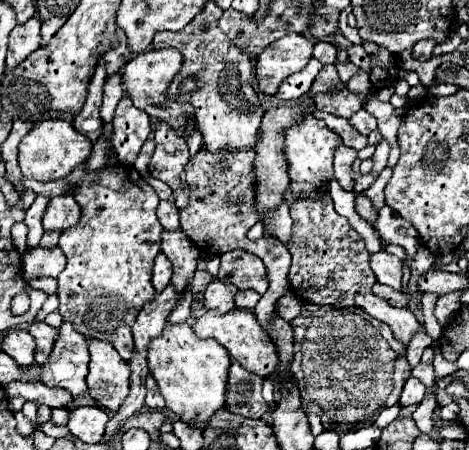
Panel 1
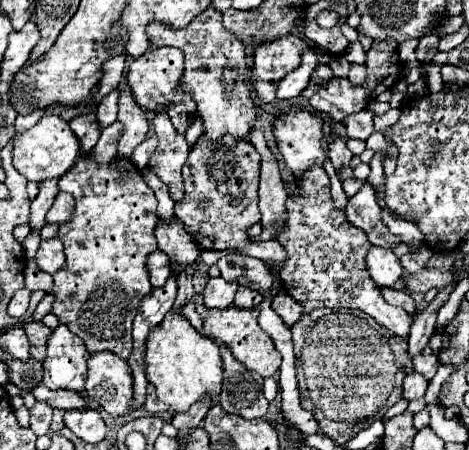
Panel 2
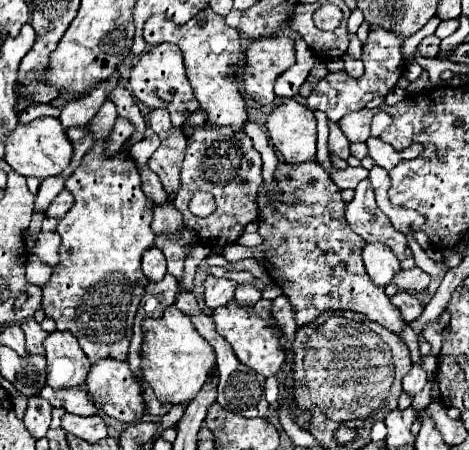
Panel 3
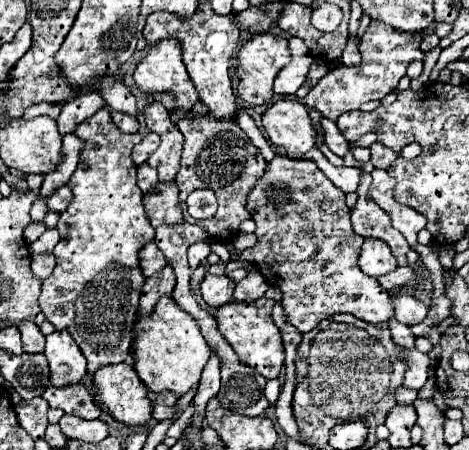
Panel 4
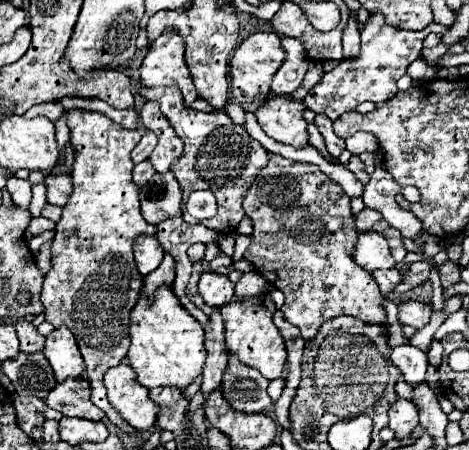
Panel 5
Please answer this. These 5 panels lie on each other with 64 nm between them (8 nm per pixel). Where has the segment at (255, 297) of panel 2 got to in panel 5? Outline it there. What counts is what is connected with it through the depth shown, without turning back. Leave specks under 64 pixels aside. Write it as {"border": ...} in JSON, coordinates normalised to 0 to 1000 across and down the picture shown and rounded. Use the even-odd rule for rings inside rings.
{"border":[[[546,600],[516,609],[516,618],[503,627],[503,658],[520,667],[554,653],[567,653],[567,622]]]}

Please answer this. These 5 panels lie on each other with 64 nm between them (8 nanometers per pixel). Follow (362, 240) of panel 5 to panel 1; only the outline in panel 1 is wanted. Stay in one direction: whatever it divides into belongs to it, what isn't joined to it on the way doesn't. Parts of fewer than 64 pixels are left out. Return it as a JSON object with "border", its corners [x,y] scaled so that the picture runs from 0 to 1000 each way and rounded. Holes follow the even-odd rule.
{"border":[[[810,556],[789,569],[789,596],[802,609],[810,631],[823,631],[840,644],[857,644],[857,578]]]}

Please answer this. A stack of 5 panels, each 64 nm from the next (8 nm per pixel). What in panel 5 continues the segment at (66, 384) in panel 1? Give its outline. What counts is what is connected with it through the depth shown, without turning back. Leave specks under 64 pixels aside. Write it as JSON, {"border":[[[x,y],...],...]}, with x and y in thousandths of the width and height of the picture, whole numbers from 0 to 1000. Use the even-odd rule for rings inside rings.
{"border":[[[119,729],[98,747],[94,791],[102,796],[119,849],[136,849],[141,840],[162,840],[179,827],[179,800],[171,791],[166,764],[145,729]]]}

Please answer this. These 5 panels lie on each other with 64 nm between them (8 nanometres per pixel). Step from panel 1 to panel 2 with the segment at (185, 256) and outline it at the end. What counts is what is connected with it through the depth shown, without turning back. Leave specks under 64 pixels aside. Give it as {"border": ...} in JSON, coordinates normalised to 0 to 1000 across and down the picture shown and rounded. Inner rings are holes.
{"border":[[[384,489],[371,493],[341,493],[341,507],[333,507],[333,533],[337,533],[337,551],[380,591],[371,600],[367,613],[384,613],[384,604],[397,591],[409,591],[422,569],[426,556],[418,547],[418,538],[397,520],[392,502]]]}

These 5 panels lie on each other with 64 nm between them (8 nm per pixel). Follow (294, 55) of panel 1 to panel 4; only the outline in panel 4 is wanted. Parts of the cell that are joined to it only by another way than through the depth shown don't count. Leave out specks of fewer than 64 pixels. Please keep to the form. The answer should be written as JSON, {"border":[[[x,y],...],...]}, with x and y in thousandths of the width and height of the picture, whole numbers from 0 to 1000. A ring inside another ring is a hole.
{"border":[[[576,71],[567,76],[546,76],[537,80],[512,111],[507,120],[507,142],[503,142],[503,164],[507,164],[507,213],[525,222],[529,231],[559,236],[580,227],[584,200],[580,182],[593,169],[593,160],[614,142],[618,116],[614,116],[614,89],[601,80],[584,80]]]}

